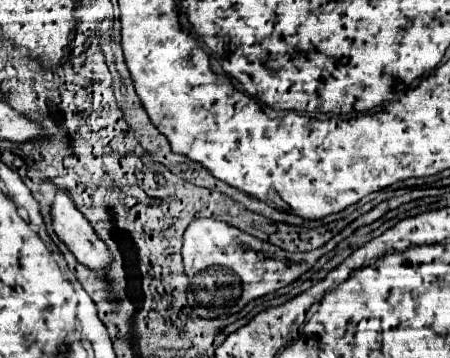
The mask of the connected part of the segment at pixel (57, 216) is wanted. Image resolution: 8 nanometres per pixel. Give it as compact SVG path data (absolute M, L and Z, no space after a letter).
M55 189L51 203L51 219L57 237L71 249L77 261L95 271L103 271L111 263L105 243L95 235L91 223L75 209L75 203L61 189Z

